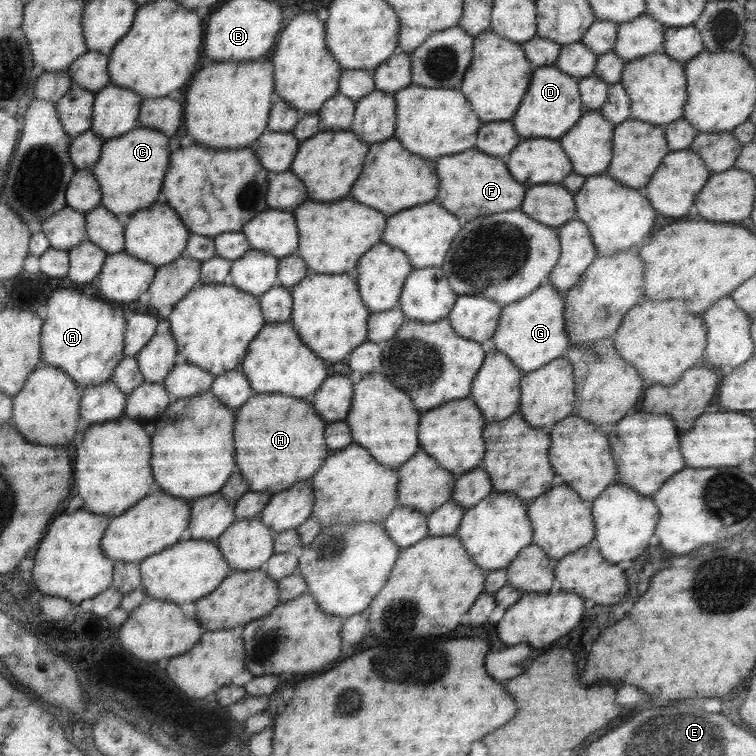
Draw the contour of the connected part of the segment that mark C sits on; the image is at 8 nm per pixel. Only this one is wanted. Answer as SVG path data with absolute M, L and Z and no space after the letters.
M135 128L122 136L105 141L100 158L91 170L100 185L100 206L116 216L133 215L160 200L162 180L170 164L168 144L168 136L150 128Z

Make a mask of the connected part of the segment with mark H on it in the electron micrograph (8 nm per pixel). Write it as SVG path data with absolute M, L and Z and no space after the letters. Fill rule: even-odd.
M253 393L235 414L236 466L252 492L273 495L310 479L330 455L325 441L328 423L318 416L308 399Z

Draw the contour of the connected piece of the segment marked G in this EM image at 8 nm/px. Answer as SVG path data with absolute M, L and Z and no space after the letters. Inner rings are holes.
M548 282L540 285L528 296L515 303L507 304L501 310L496 333L491 338L495 350L504 354L522 372L532 372L542 368L552 360L563 357L571 348L570 339L564 330L564 294Z

